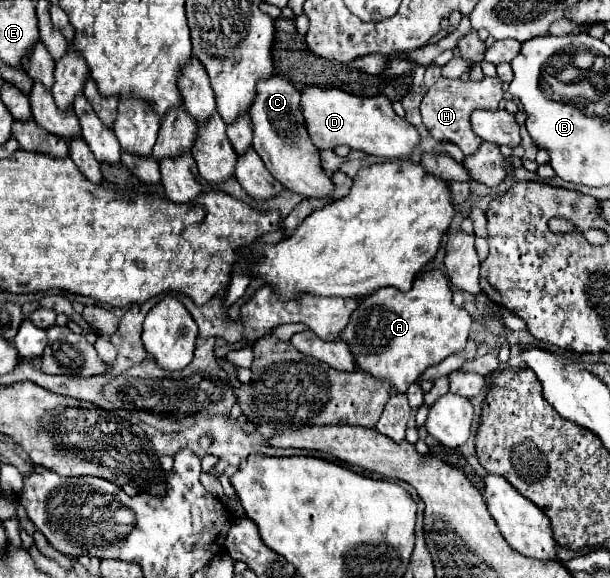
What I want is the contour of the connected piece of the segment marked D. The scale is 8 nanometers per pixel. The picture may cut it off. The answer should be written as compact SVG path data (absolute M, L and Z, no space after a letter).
M309 87L301 95L301 105L305 111L305 123L309 127L309 133L313 135L313 143L317 143L319 149L349 145L351 149L383 159L407 159L421 145L421 135L417 127L409 125L403 117L399 117L385 95L359 97L333 87Z

